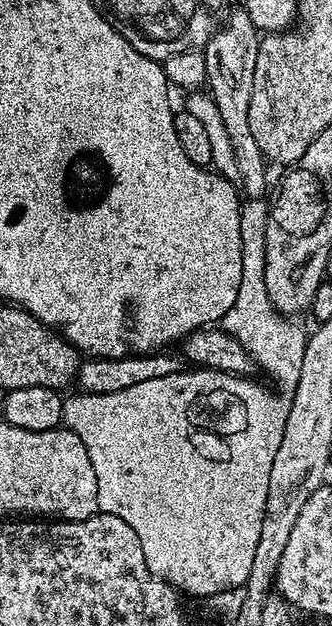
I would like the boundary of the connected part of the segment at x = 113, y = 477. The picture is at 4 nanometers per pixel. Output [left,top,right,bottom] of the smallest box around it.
[62,201,308,599]

